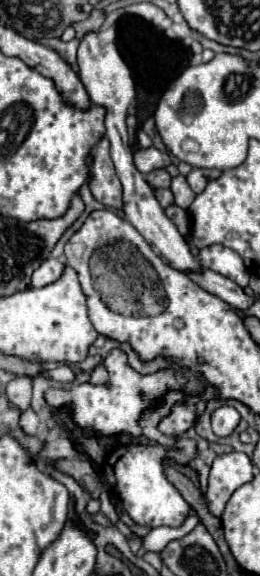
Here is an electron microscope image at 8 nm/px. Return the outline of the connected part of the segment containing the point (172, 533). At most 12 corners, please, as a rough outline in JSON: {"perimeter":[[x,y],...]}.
{"perimeter":[[190,515],[180,527],[156,527],[144,537],[140,555],[160,553],[182,539],[198,521]]}

